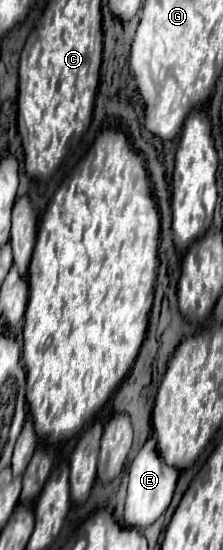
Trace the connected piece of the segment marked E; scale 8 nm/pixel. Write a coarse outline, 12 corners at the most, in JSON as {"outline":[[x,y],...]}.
{"outline":[[151,435],[127,465],[125,525],[167,511],[179,471]]}

